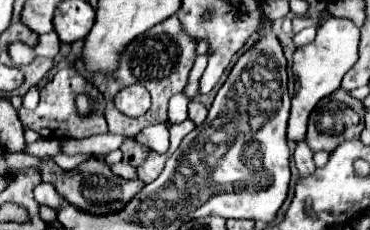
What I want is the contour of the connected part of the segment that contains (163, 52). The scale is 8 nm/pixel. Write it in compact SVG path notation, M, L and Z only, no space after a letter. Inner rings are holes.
M171 16L165 22L153 26L151 30L147 30L137 40L133 40L125 48L125 52L121 54L121 64L119 64L119 68L113 74L109 74L109 76L89 74L89 72L85 72L81 60L77 60L75 68L87 80L93 80L97 84L97 88L103 92L103 96L107 98L107 114L105 114L105 120L109 124L109 132L121 134L121 136L135 136L145 126L165 122L165 118L167 118L167 102L169 102L169 98L173 94L185 90L187 80L189 80L189 70L193 68L195 58L197 58L195 42L185 34L185 28L181 26L179 18L177 16ZM139 82L151 92L151 108L143 116L139 116L139 118L129 118L129 116L121 114L115 108L113 98L115 98L115 94L119 90L123 90L123 86L131 86L131 84L139 84Z

